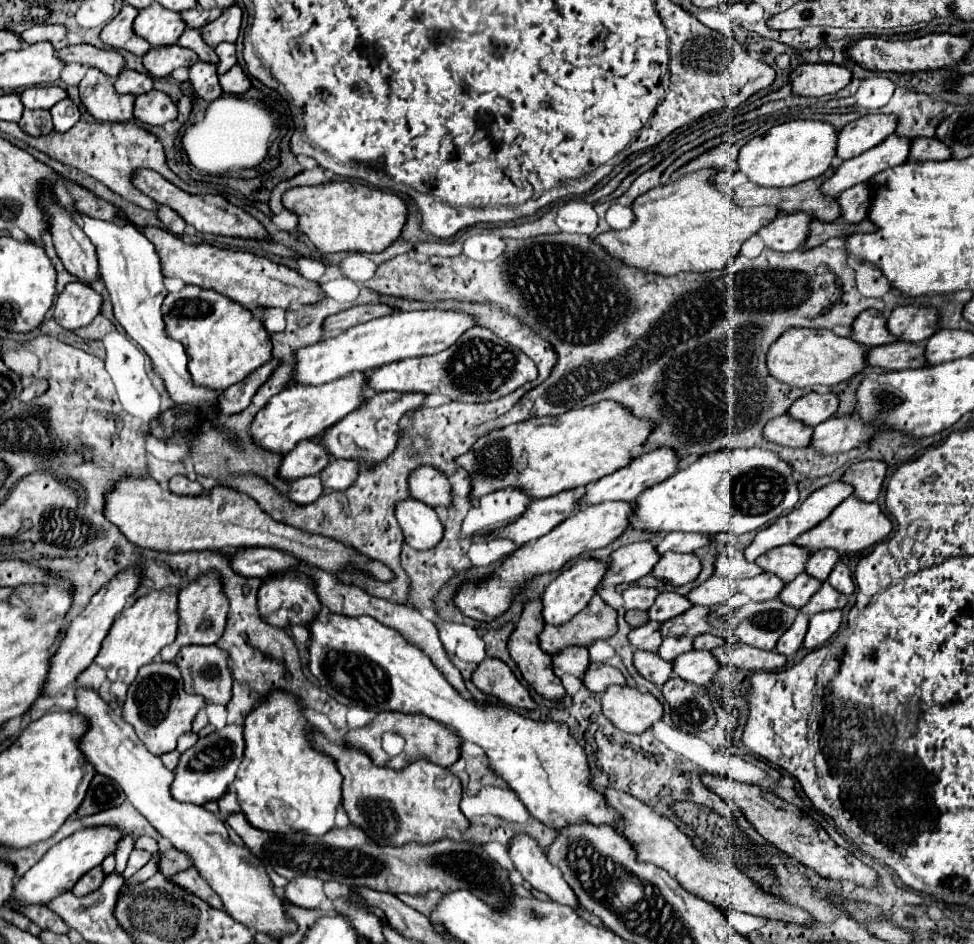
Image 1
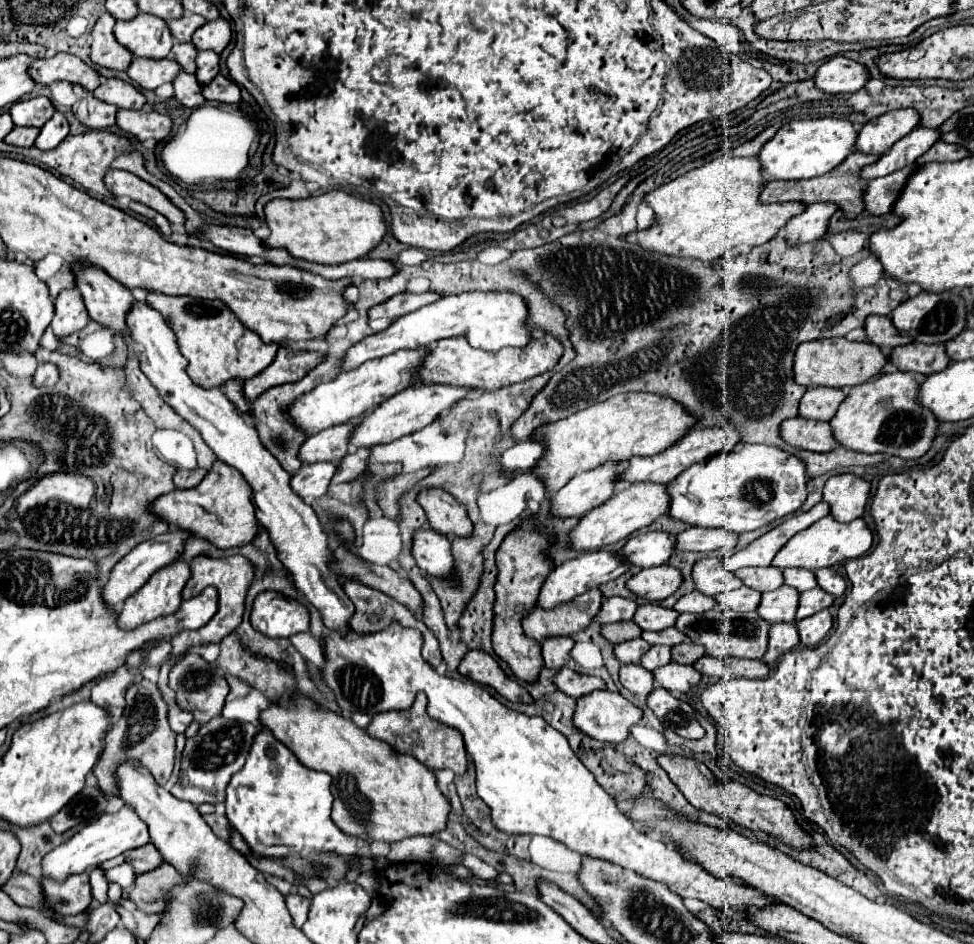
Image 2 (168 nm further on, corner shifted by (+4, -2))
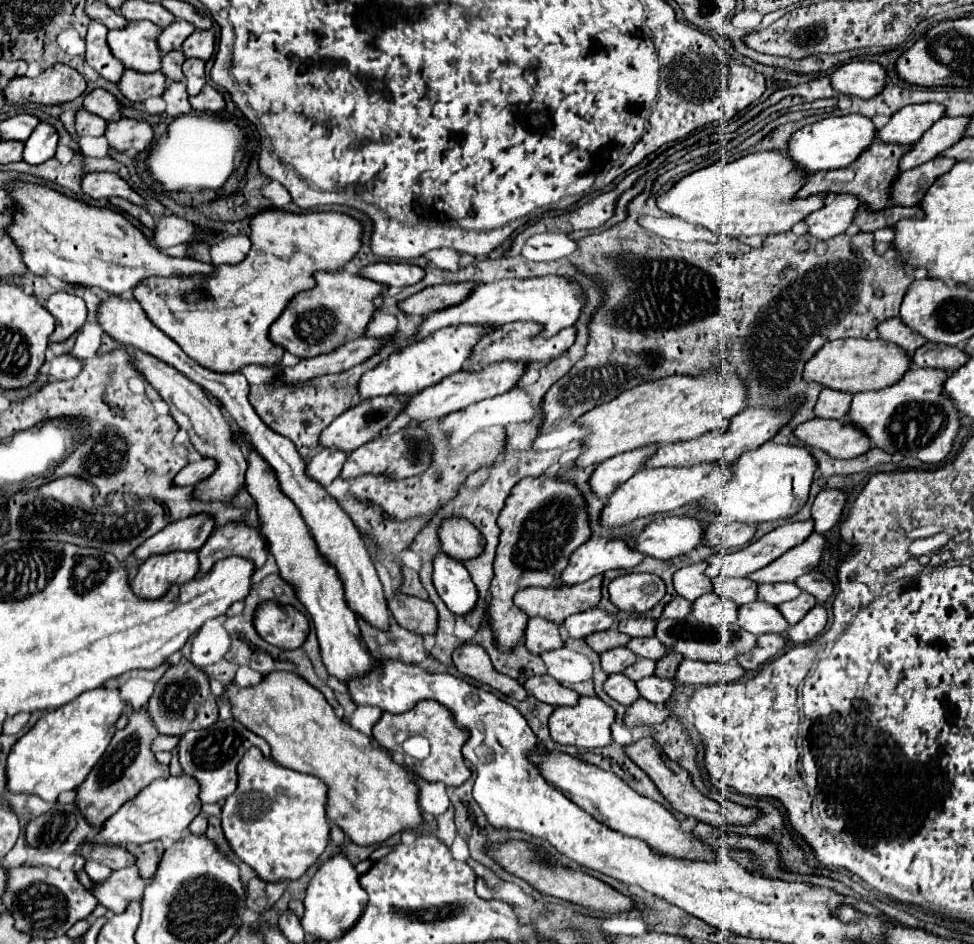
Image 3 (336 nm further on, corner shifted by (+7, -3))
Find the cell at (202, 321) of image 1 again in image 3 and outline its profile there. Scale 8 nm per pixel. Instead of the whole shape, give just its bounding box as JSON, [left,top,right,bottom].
[134,209,362,373]

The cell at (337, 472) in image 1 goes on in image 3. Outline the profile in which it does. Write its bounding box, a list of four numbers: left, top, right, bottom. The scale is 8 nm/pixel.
[340,421,434,479]

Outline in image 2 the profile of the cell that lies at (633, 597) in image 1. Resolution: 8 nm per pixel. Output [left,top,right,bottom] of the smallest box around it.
[597,596,637,624]

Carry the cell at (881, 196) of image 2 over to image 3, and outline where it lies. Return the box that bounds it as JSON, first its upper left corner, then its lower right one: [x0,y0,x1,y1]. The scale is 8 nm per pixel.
[892,157,956,205]

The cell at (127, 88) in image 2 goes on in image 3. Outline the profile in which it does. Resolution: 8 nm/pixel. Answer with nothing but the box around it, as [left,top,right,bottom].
[84,89,120,121]

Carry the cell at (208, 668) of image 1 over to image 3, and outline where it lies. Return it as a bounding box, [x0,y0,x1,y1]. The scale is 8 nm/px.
[148,659,218,737]

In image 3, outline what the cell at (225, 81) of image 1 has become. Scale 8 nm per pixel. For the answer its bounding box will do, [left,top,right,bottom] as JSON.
[190,85,224,113]

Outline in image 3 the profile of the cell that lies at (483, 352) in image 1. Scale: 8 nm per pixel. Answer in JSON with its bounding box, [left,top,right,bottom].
[470,321,576,371]

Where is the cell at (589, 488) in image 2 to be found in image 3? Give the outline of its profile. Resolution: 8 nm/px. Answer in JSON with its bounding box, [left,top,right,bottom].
[590,445,656,497]

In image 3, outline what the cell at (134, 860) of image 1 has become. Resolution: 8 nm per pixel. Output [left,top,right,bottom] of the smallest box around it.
[84,861,110,881]

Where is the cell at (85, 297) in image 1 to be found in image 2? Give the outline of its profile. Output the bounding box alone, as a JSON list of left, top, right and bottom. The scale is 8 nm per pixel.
[51,288,89,338]

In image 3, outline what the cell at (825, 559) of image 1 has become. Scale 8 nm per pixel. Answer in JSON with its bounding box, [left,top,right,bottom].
[758,583,800,605]

